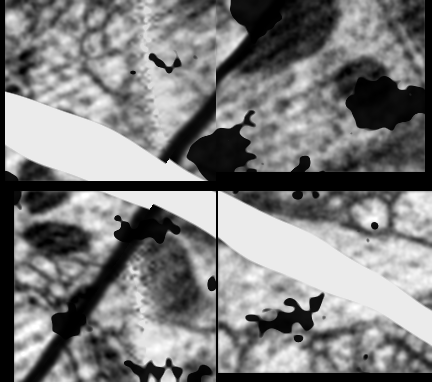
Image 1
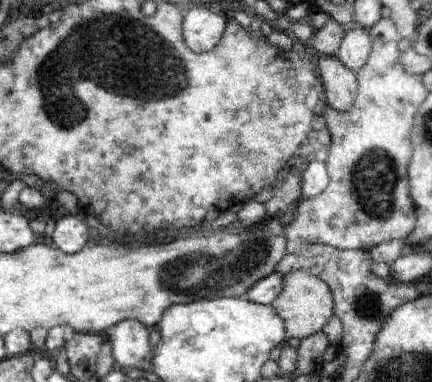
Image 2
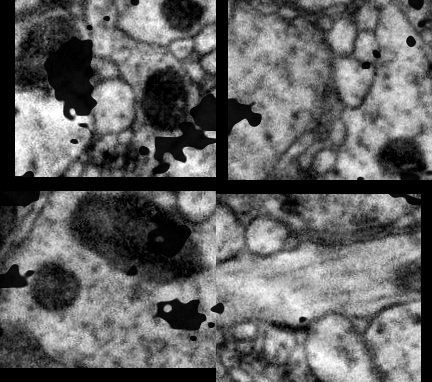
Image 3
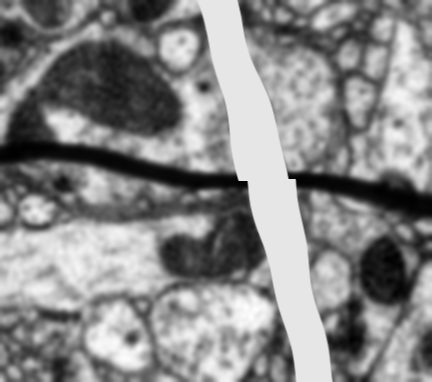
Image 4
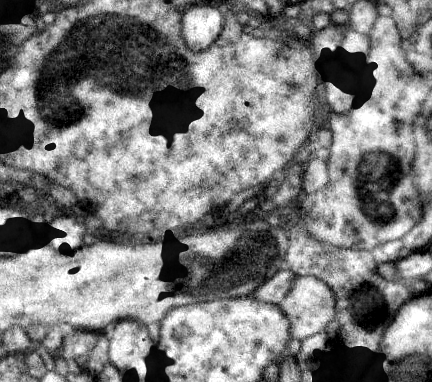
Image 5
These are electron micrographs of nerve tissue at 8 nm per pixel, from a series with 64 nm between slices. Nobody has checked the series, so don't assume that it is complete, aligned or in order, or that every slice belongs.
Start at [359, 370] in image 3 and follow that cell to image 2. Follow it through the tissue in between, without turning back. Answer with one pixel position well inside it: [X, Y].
[132, 348]

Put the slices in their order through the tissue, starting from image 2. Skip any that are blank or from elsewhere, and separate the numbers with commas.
2, 5, 4, 3, 1

